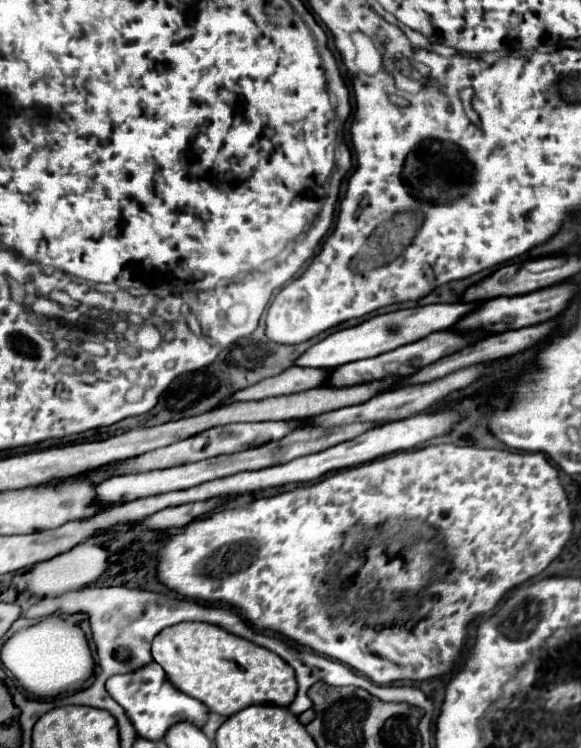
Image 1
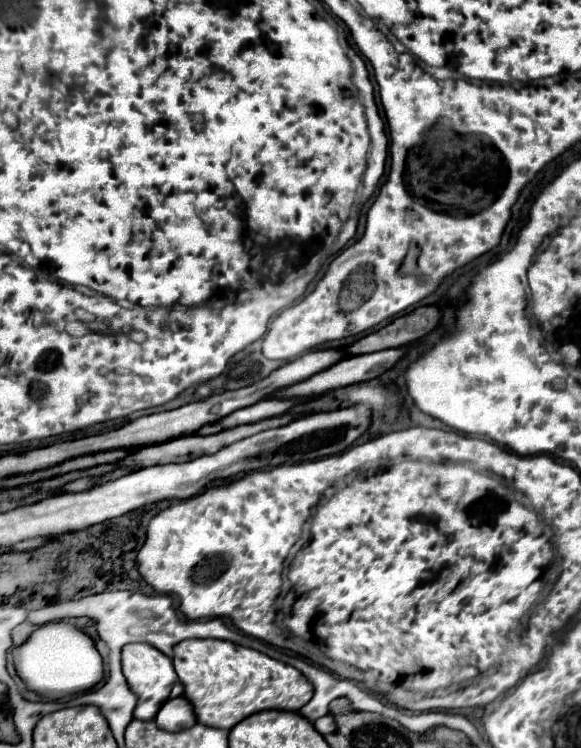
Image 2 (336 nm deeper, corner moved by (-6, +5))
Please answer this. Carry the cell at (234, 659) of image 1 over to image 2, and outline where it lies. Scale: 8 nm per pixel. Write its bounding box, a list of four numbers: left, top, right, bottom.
[172,640,314,730]

